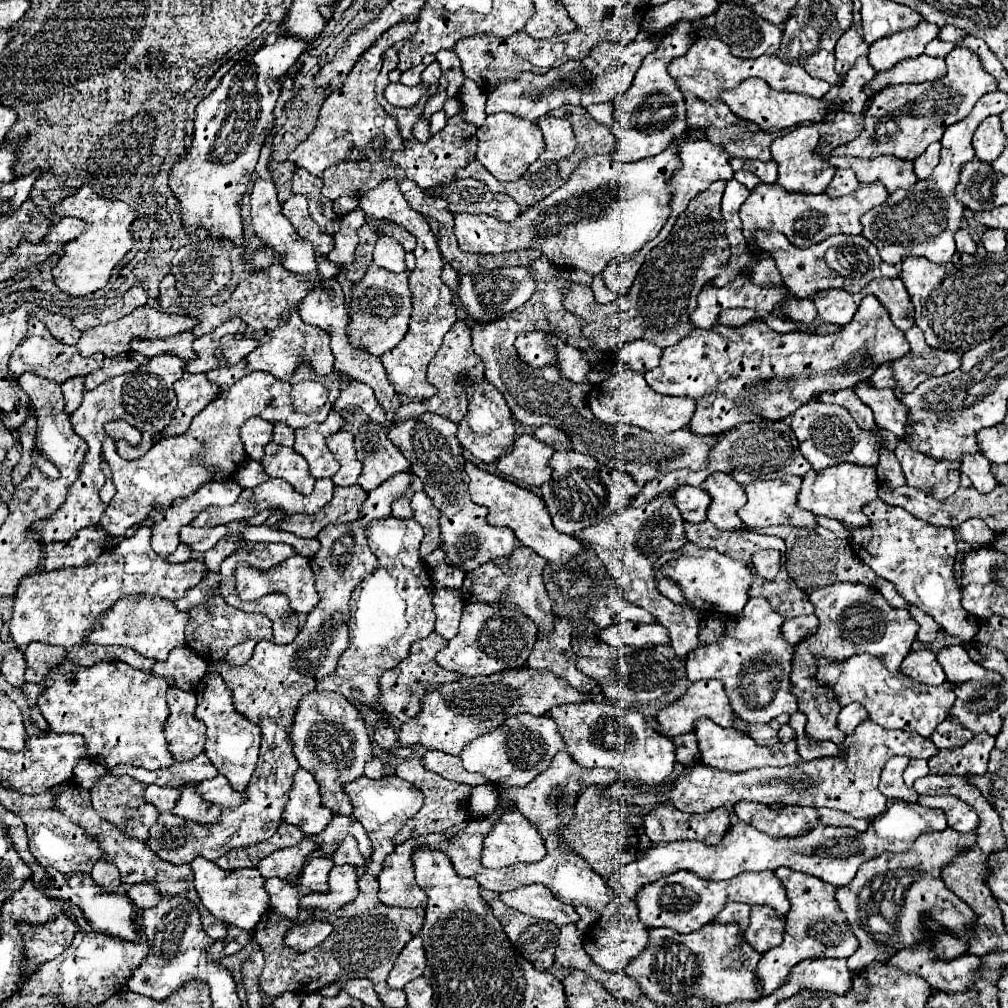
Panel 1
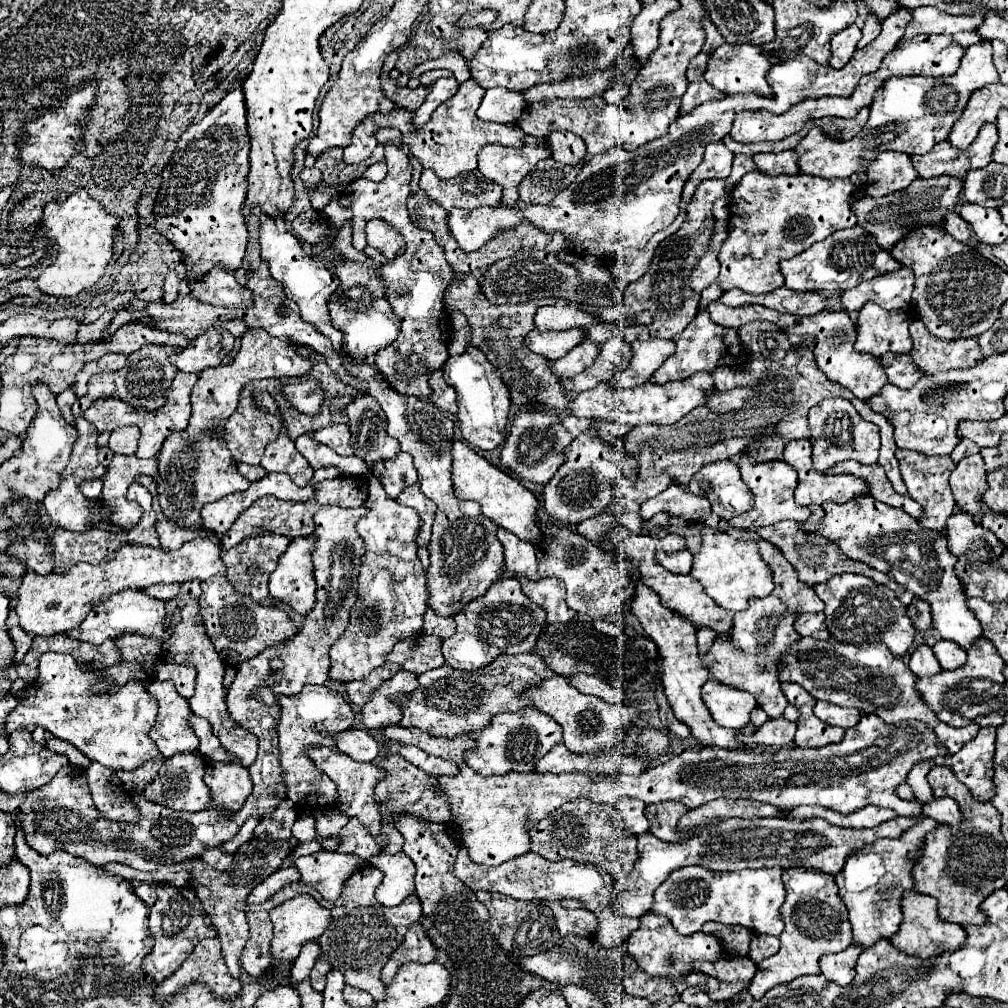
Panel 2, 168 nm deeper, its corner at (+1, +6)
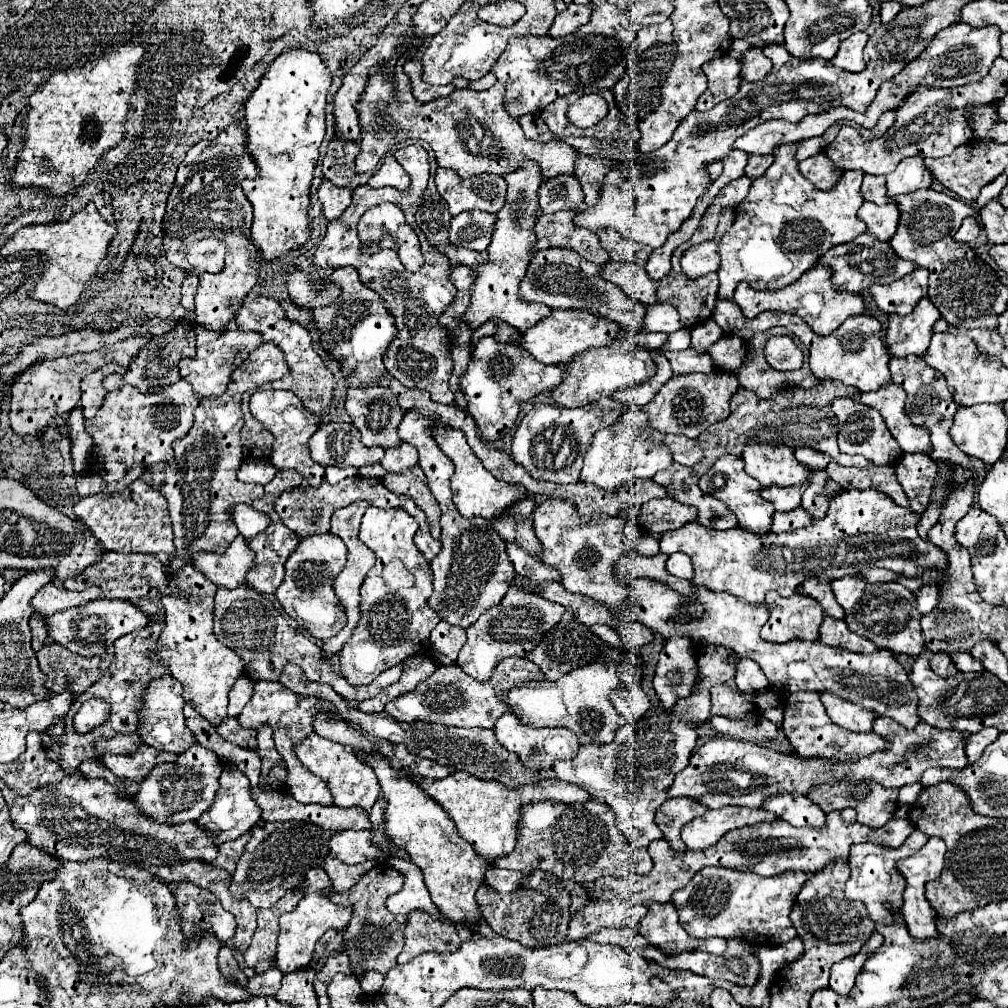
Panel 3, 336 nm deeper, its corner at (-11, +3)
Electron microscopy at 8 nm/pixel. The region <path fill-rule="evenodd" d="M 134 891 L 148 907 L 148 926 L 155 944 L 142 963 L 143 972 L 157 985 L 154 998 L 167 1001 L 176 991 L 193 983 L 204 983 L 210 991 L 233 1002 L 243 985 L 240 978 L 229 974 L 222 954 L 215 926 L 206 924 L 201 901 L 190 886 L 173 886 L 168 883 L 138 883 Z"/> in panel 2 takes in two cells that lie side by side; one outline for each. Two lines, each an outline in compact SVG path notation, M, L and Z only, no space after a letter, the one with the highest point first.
M138 883L134 891L148 907L148 926L155 944L142 963L143 972L157 986L173 975L202 939L218 937L217 928L206 924L201 901L190 886L173 886L168 883Z
M218 937L199 941L191 951L189 958L185 959L183 965L157 986L156 990L154 990L154 998L158 1001L167 1001L172 995L176 995L176 991L196 982L206 984L206 986L210 987L212 993L217 995L218 998L225 999L226 1002L233 1002L243 987L240 978L235 978L229 974Z

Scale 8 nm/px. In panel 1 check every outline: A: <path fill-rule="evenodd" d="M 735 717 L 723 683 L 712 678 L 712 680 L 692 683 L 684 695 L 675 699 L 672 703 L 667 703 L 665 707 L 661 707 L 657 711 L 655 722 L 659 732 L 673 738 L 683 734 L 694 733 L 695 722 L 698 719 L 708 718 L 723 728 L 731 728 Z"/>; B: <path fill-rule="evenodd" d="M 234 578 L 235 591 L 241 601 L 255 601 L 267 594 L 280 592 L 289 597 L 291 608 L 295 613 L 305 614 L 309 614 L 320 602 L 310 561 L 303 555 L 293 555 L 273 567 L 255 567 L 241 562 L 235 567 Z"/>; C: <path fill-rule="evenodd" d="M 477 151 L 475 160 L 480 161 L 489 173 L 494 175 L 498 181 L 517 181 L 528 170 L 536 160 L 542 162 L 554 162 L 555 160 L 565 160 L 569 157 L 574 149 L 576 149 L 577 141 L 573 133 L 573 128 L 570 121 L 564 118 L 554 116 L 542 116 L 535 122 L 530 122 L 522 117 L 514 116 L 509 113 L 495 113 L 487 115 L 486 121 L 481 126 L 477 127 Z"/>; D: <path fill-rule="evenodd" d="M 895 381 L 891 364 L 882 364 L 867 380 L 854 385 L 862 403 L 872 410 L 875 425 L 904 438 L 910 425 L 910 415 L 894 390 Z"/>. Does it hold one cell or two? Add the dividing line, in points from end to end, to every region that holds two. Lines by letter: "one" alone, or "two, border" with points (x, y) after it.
A: one
B: one
C: two, border (535, 121), (535, 125), (542, 134), (544, 142), (544, 147), (538, 156), (539, 158)
D: two, border (866, 383), (875, 388), (891, 387), (893, 389)

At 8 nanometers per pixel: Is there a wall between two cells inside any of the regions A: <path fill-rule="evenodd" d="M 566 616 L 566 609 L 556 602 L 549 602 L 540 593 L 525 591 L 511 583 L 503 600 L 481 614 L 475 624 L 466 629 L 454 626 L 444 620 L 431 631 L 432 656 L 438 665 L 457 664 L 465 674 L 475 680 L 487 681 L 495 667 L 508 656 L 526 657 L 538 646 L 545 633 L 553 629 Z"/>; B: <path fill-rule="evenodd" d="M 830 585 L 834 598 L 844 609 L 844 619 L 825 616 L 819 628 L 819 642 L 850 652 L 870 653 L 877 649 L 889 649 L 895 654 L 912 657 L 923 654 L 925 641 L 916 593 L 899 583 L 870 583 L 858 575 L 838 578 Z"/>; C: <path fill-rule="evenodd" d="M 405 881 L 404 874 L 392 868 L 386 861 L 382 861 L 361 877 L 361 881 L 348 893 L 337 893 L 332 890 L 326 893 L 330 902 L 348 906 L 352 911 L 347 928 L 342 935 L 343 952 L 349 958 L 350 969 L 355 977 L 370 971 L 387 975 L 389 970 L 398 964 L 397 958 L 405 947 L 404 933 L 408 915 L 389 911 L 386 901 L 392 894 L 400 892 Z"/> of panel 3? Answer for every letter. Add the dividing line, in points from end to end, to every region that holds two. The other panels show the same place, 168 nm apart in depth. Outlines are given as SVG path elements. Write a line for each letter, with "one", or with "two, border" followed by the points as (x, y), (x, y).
A: two, border (465, 629), (465, 641), (458, 650), (456, 663)
B: two, border (844, 619), (850, 631), (866, 637), (878, 648)
C: one

